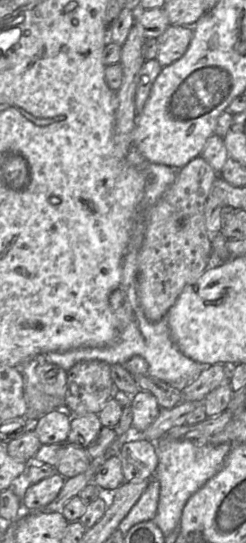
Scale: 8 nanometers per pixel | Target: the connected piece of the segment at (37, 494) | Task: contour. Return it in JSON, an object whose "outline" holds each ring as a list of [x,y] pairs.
{"outline":[[[60,474],[43,479],[27,487],[22,507],[27,512],[42,511],[59,494],[65,482],[65,478]]]}

